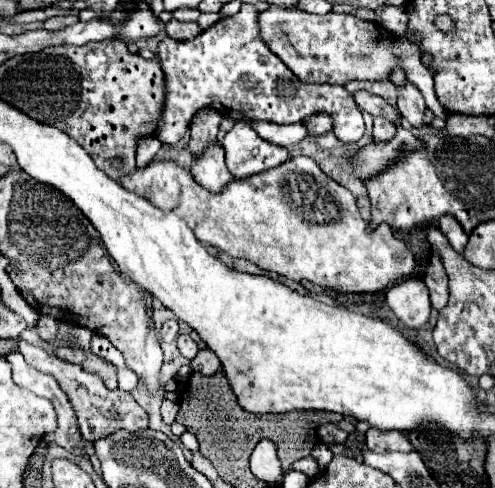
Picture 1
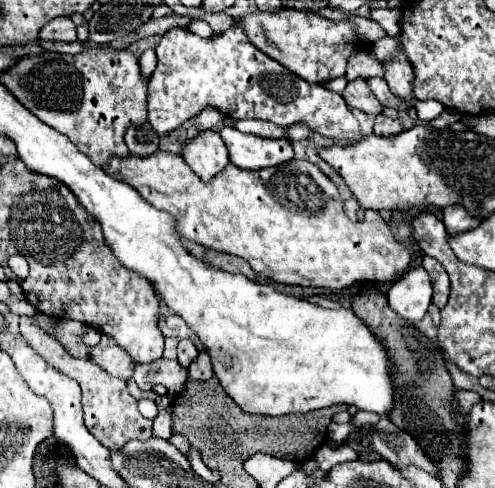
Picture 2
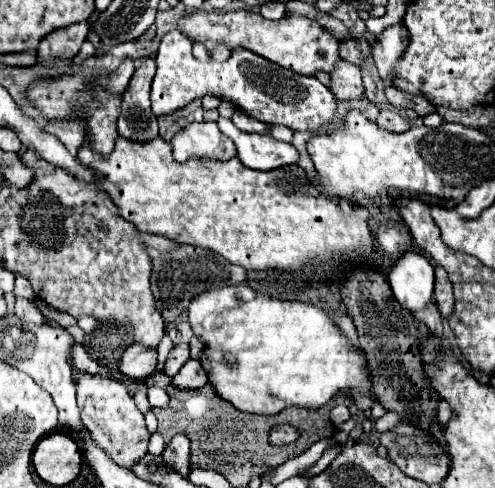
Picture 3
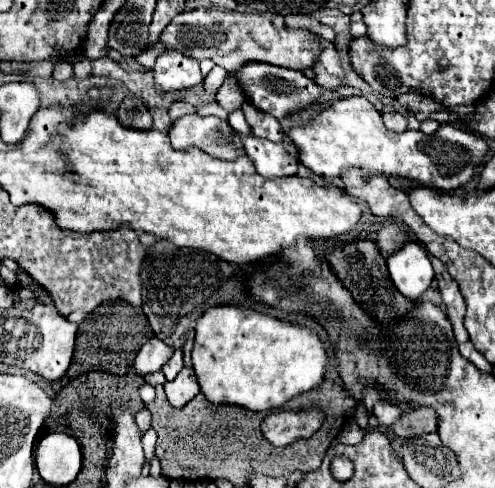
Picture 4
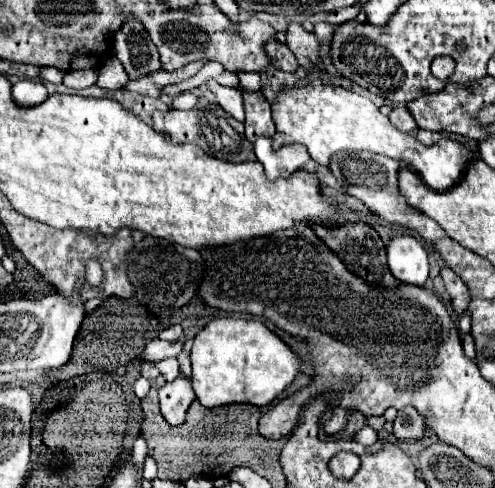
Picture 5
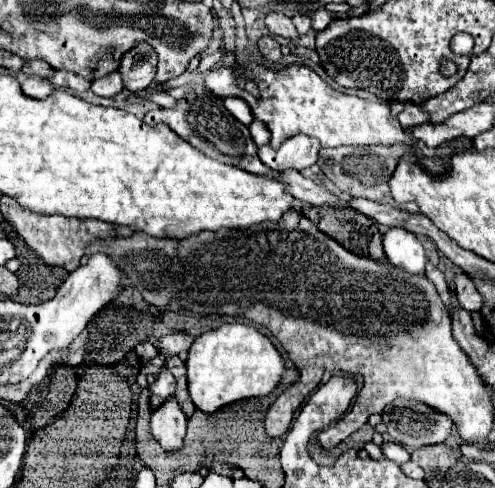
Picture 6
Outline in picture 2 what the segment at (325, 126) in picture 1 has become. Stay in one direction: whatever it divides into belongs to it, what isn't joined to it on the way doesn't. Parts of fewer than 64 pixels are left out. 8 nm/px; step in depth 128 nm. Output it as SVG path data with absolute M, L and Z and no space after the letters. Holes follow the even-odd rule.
M302 122L288 128L288 138L290 138L290 140L304 140L304 138L310 138L310 134L314 134L312 128L304 126Z

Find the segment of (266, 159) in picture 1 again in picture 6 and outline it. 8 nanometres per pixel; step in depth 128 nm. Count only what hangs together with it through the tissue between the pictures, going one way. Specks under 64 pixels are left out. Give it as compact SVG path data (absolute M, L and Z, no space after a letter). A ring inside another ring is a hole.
M158 92L148 96L152 102L156 102L160 108L174 108L176 106L176 98L172 98L168 92ZM294 136L286 140L280 146L280 150L274 150L266 144L258 148L257 154L268 168L284 172L288 168L304 170L312 166L318 160L318 150L320 150L320 144L316 144L316 140L308 136Z

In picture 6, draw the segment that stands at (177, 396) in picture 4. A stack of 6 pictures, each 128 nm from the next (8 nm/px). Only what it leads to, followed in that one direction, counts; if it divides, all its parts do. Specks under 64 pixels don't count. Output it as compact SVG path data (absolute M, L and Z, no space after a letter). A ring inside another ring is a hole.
M172 396L164 404L160 404L152 412L152 436L166 448L166 450L178 450L182 448L182 438L186 434L186 414L180 408L178 400Z

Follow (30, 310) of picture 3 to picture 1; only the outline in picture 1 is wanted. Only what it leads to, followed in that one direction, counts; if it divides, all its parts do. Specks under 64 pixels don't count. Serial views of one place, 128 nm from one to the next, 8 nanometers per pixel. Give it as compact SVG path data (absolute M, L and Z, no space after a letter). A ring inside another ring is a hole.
M18 340L18 346L20 346L20 352L22 356L26 358L26 362L34 368L38 368L40 372L44 374L50 374L58 380L60 388L68 394L68 400L76 412L76 418L78 418L78 426L80 426L80 432L86 440L96 440L108 432L114 432L118 428L124 428L128 432L136 432L136 430L142 430L142 428L148 428L148 414L146 410L130 396L130 392L124 392L124 390L108 390L102 380L96 376L96 374L90 374L86 370L82 370L80 366L74 366L74 364L68 364L56 356L50 356L46 354L46 350L38 348L38 346L30 346L26 344L24 340Z

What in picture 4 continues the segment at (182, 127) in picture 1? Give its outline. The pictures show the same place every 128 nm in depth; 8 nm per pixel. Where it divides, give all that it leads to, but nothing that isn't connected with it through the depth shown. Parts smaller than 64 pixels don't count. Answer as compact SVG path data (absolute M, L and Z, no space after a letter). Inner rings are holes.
M164 48L152 72L154 72L154 88L158 94L194 88L204 82L198 62L176 48ZM250 62L244 64L240 70L232 72L232 76L236 78L240 90L244 92L244 96L260 110L266 112L270 116L274 116L276 120L284 120L290 114L296 114L304 108L310 108L312 104L316 104L320 100L320 86L310 80L308 76L304 76L298 70L290 70L290 68L280 68L280 66L272 66L272 64L264 64L264 62Z

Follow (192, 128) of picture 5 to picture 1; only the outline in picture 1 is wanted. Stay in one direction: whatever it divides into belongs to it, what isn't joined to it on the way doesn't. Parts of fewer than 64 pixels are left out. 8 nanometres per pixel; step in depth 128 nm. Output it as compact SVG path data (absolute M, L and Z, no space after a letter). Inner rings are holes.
M210 144L204 154L192 162L194 180L210 192L222 192L232 182L232 174L224 164L224 150L220 144Z

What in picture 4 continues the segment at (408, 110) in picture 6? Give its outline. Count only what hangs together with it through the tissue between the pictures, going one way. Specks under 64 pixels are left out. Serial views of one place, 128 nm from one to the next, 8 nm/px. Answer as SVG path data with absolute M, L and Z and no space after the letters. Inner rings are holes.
M398 112L382 114L382 120L384 120L384 124L386 124L390 130L394 130L394 132L404 132L404 130L408 128L406 116L402 116L402 114L398 114Z

